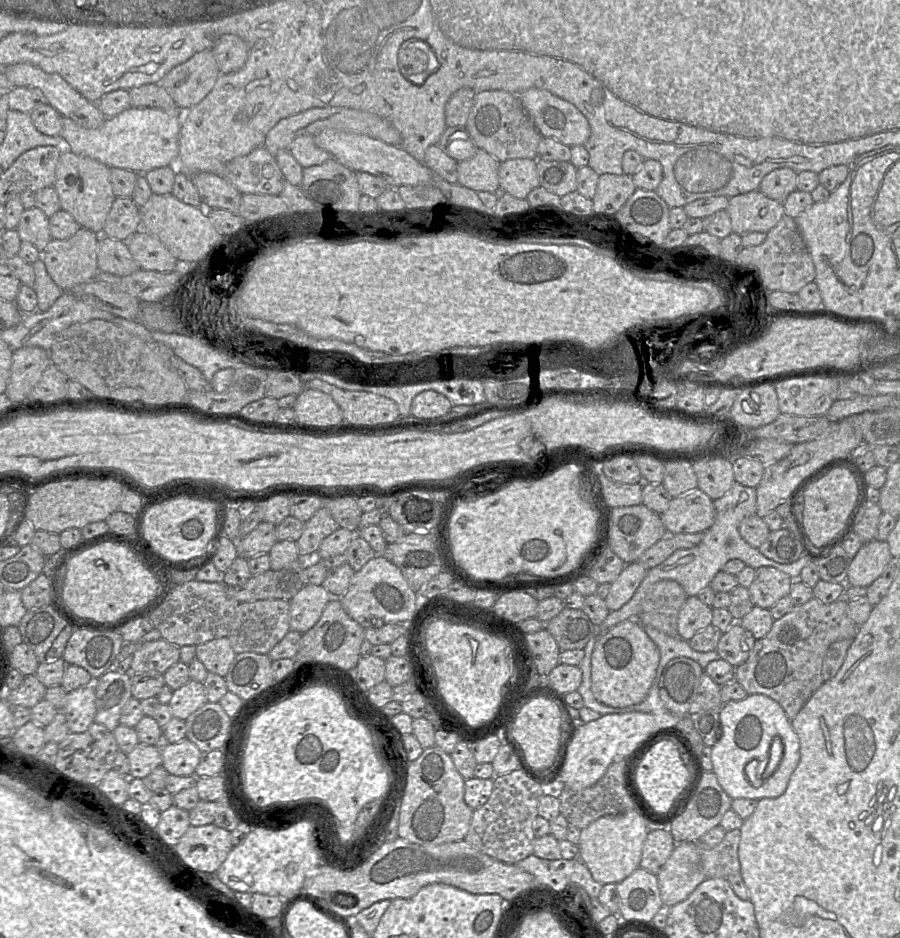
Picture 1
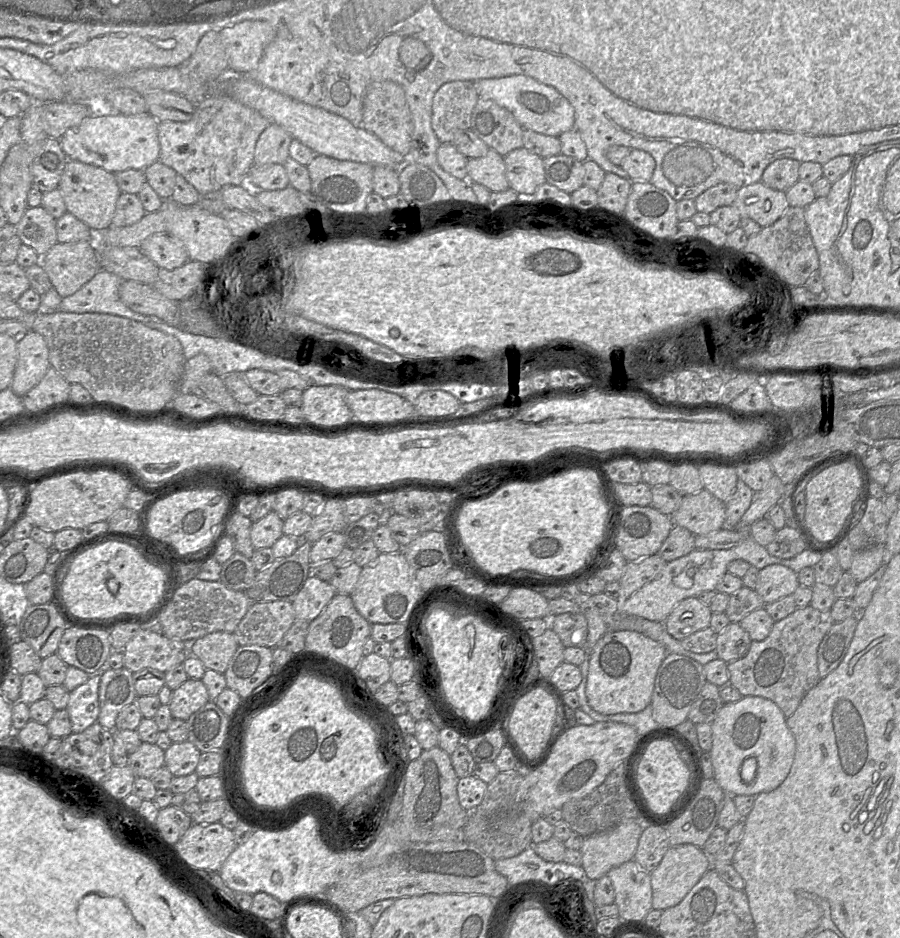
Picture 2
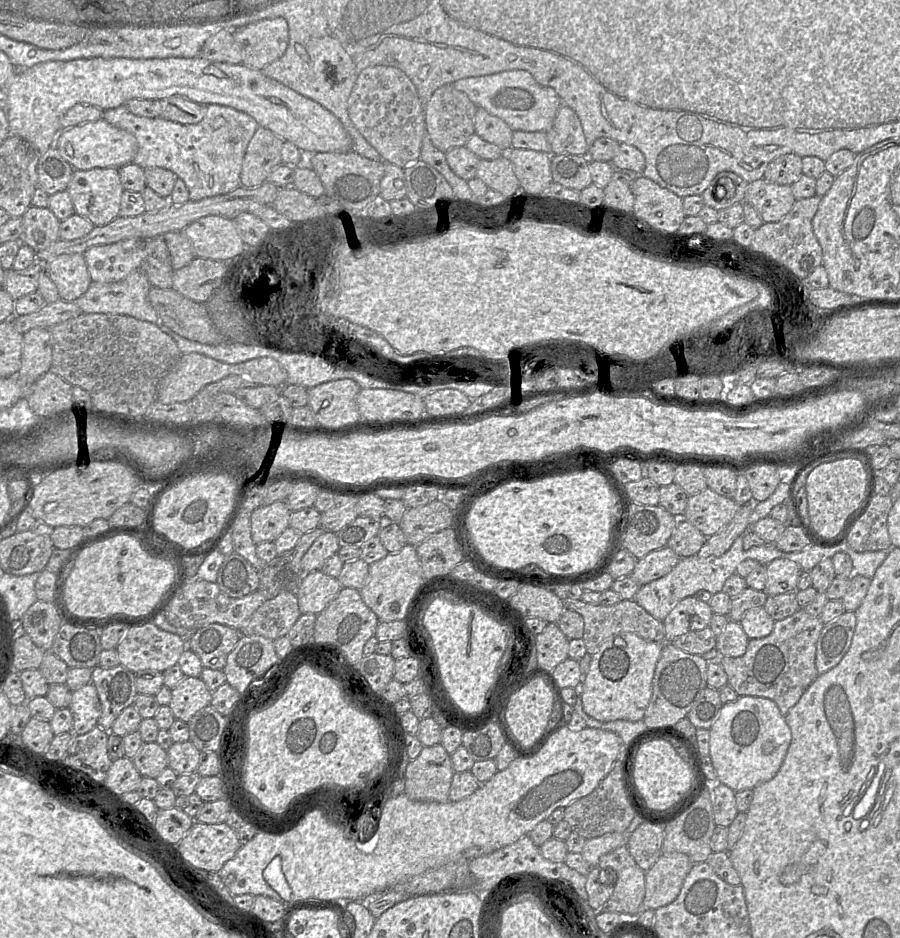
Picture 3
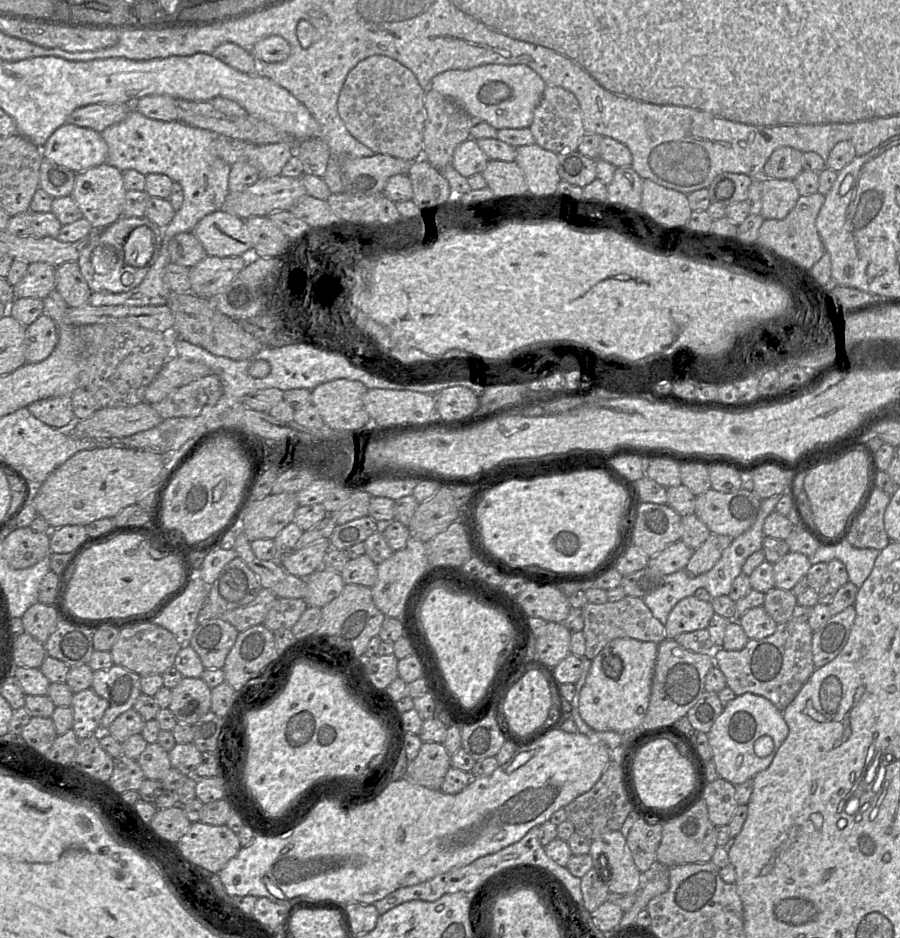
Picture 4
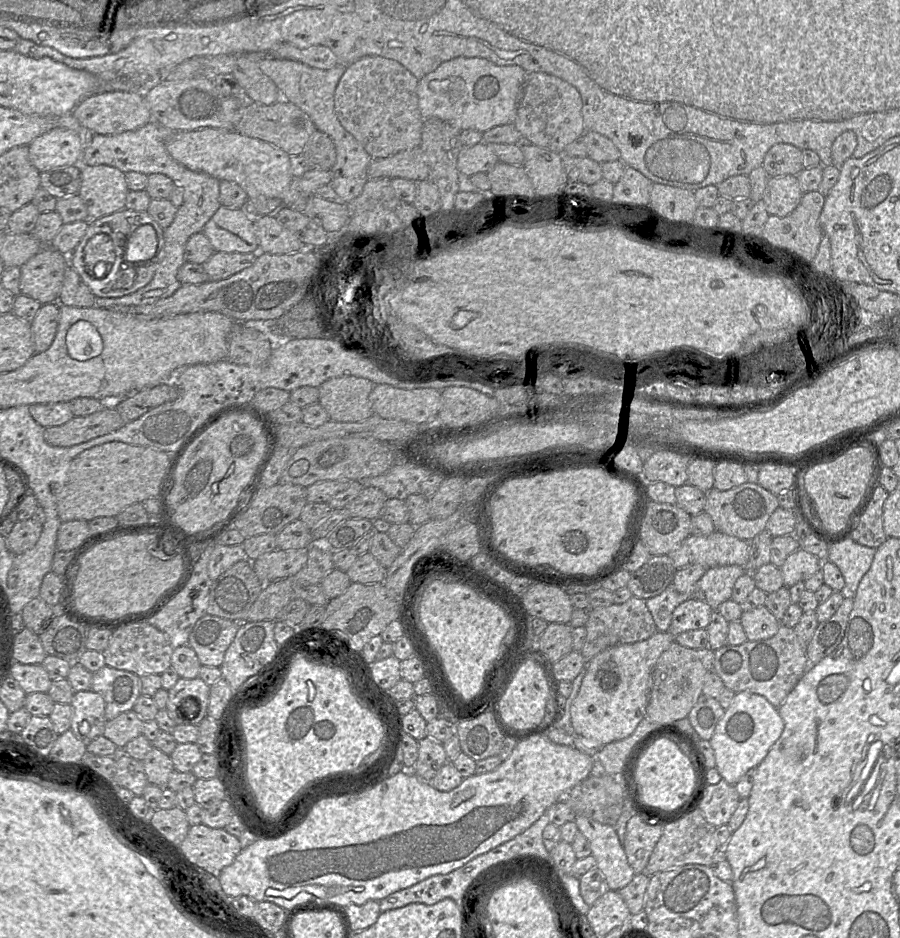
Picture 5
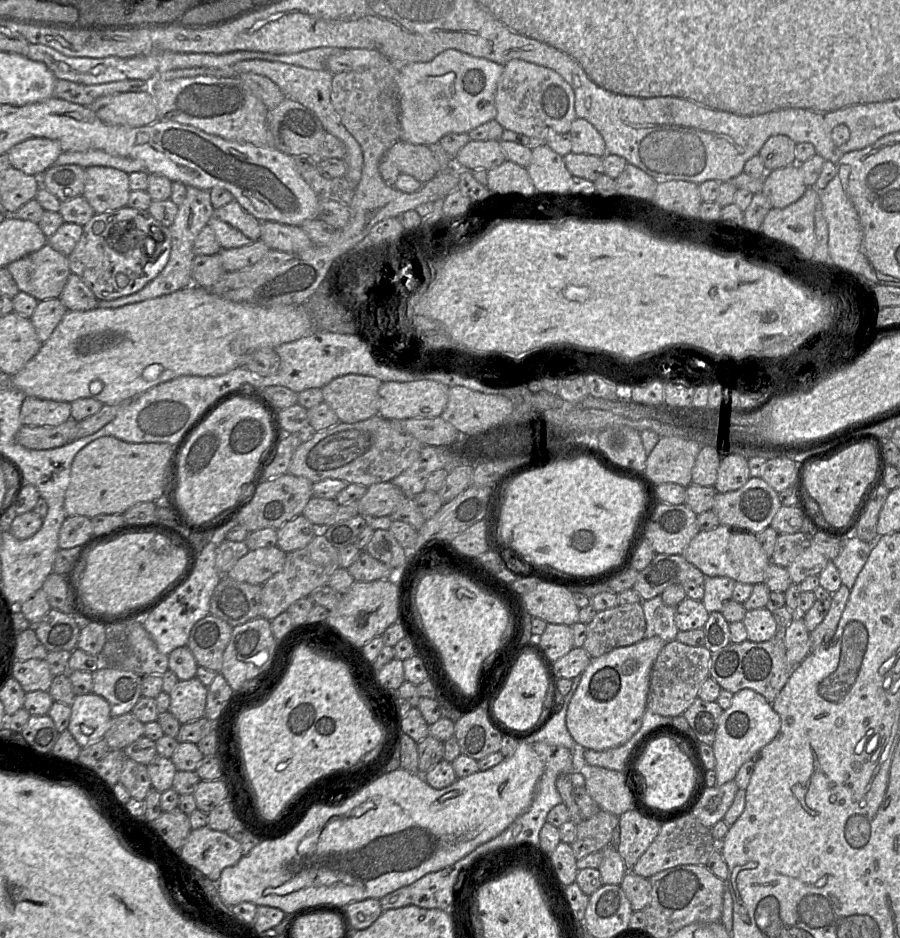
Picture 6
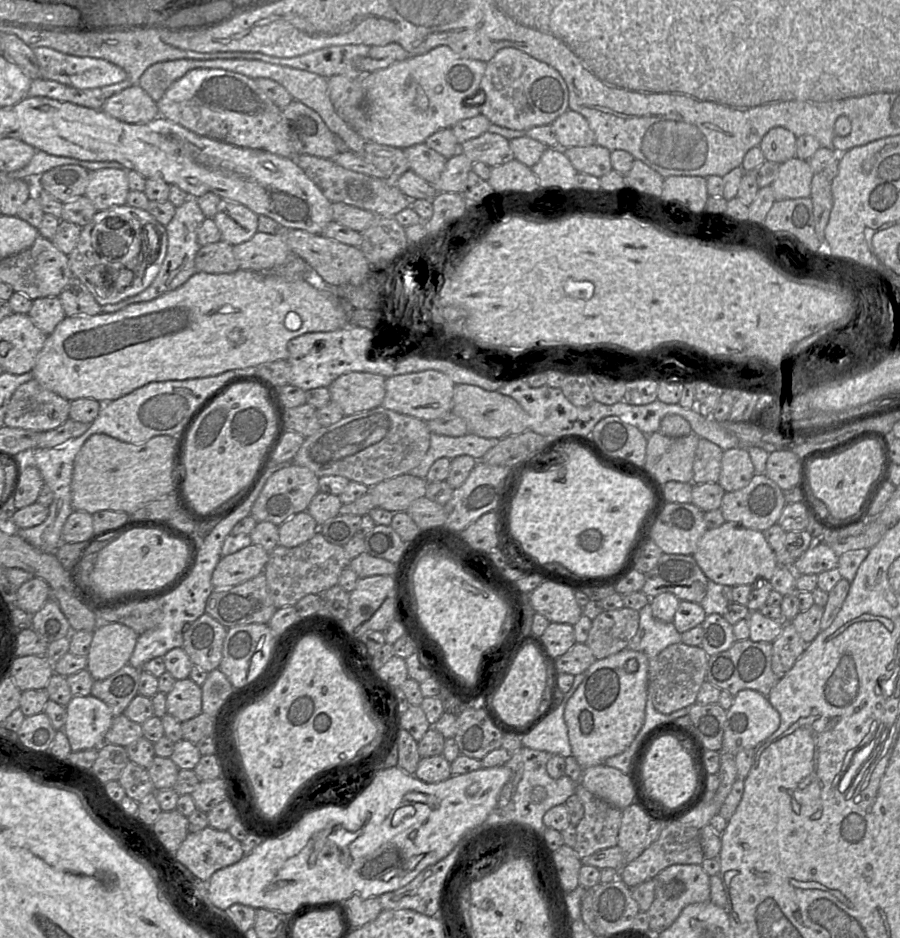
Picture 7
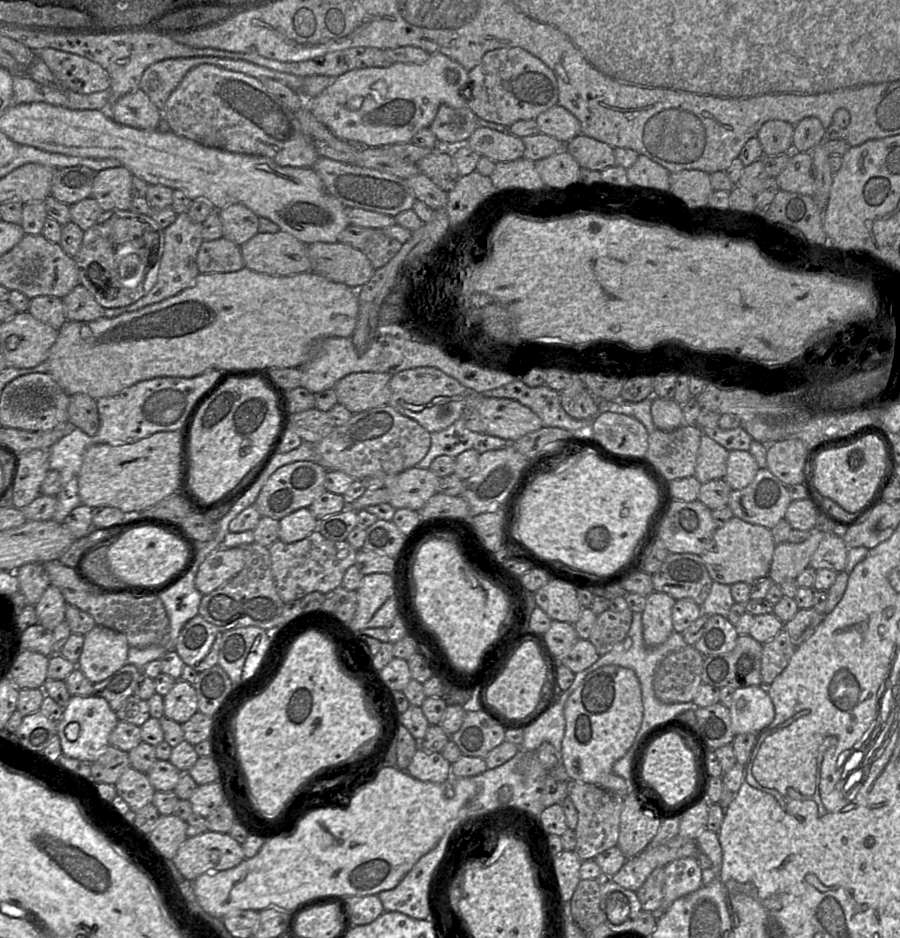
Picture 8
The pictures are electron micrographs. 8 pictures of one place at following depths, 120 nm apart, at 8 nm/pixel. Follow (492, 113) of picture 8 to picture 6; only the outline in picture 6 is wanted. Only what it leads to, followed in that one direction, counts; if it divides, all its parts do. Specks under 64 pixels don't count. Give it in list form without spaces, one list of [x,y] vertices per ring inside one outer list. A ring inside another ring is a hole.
[[[520,59],[507,62],[495,90],[495,120],[507,130],[545,143],[548,137],[568,133],[577,118],[572,87],[554,70]]]

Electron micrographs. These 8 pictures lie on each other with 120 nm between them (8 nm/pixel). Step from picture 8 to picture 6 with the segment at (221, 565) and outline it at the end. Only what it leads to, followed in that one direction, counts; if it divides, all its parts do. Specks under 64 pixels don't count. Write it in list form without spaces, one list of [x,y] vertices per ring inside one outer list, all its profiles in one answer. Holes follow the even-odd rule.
[[[277,545],[272,547],[261,547],[254,550],[249,550],[247,554],[242,556],[227,572],[227,575],[222,576],[229,576],[236,581],[244,581],[250,584],[258,584],[263,585],[269,578],[271,578],[274,574],[279,572],[285,563],[286,560],[286,552],[281,550]]]

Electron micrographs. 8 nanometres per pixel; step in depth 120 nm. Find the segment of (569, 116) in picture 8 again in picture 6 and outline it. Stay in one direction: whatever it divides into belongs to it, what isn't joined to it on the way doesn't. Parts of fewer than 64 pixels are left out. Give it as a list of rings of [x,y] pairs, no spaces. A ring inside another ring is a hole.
[[[577,117],[571,124],[571,152],[603,157],[606,146],[603,137],[597,129],[583,118]]]

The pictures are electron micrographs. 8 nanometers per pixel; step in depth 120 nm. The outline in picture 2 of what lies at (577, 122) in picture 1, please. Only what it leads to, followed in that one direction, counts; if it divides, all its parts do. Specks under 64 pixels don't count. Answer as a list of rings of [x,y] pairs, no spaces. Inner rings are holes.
[[[511,75],[473,82],[479,98],[494,101],[507,109],[523,130],[531,130],[548,136],[558,137],[574,128],[575,118],[572,105],[553,87],[525,75]]]

